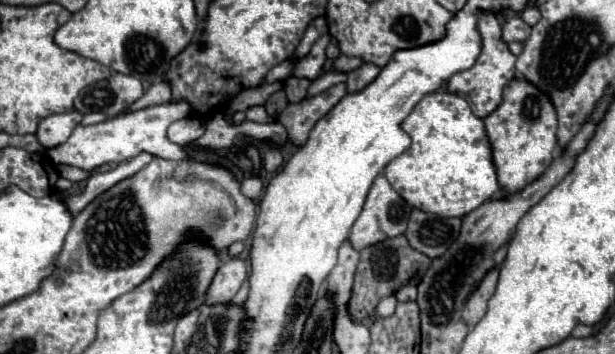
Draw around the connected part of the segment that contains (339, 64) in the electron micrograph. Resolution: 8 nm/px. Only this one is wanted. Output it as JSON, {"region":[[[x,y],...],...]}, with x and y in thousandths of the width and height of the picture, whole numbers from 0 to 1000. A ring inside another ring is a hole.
{"region":[[[553,153],[546,169],[543,169],[543,181],[540,181],[540,192],[543,192],[543,203],[569,203],[569,198],[576,198],[576,192],[582,192],[589,181],[589,169],[582,169],[582,164],[569,164],[569,158],[559,158],[559,153]]]}

